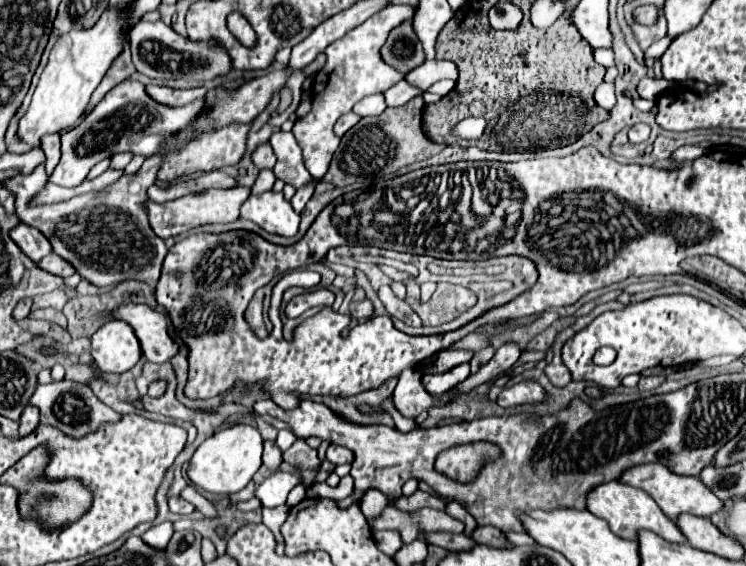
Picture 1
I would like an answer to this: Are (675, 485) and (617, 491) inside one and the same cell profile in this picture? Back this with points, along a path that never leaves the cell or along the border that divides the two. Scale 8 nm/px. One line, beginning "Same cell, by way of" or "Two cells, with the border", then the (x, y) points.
Two cells, with the border (620, 481), (649, 494), (654, 499), (654, 502), (660, 506), (662, 512), (670, 520), (675, 521)

